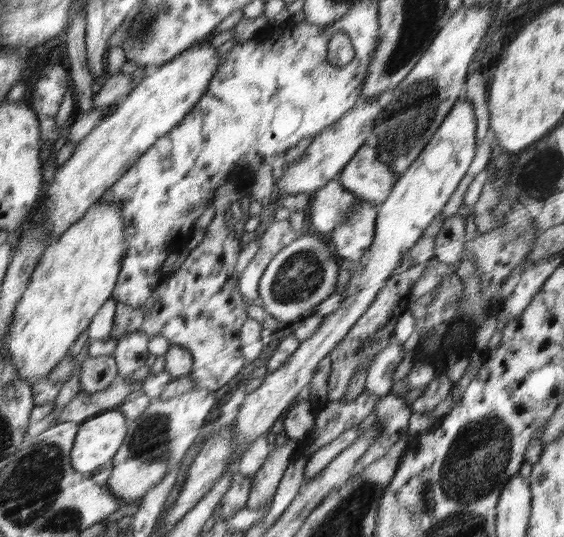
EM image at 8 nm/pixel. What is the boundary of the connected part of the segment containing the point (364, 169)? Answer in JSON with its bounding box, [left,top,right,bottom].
[338,133,398,205]

